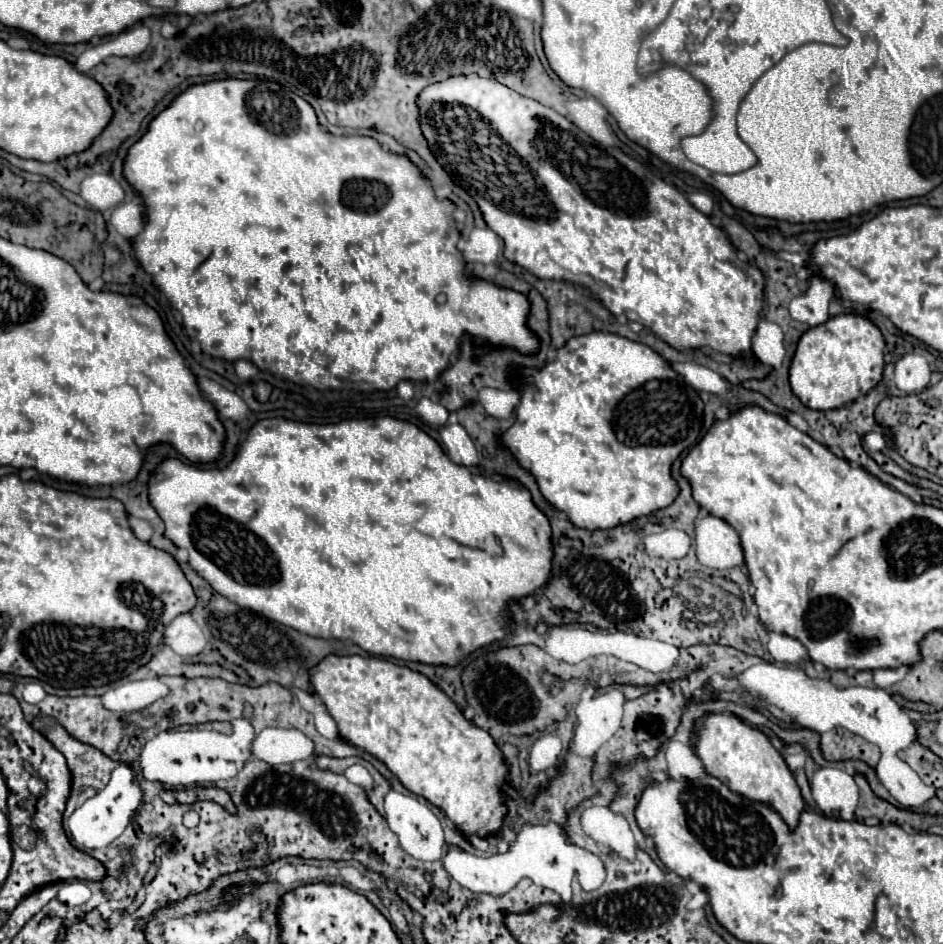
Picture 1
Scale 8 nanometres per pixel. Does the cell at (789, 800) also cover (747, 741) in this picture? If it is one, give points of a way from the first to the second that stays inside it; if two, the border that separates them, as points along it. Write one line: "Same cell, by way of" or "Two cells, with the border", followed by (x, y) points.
Same cell, by way of (772, 764)

